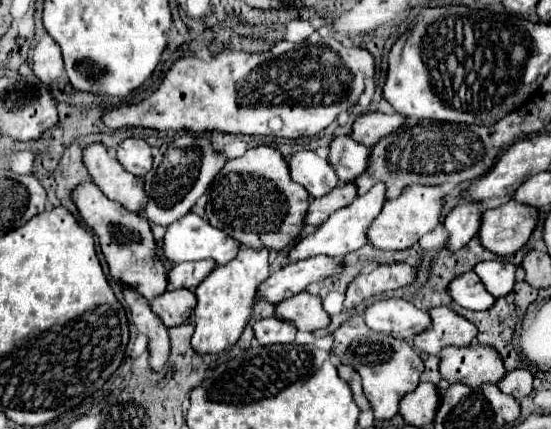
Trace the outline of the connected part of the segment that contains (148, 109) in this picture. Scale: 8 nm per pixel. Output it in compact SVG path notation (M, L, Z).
M314 32L306 42L278 42L270 52L246 54L226 48L222 54L204 62L198 56L186 56L178 60L166 74L160 88L138 104L120 104L118 108L104 110L104 124L112 130L120 128L152 128L158 132L228 132L228 134L250 134L250 136L280 136L280 138L302 138L314 136L328 128L340 112L358 104L364 92L366 78L374 78L376 64L374 56L364 48L346 48L334 38L322 38Z

